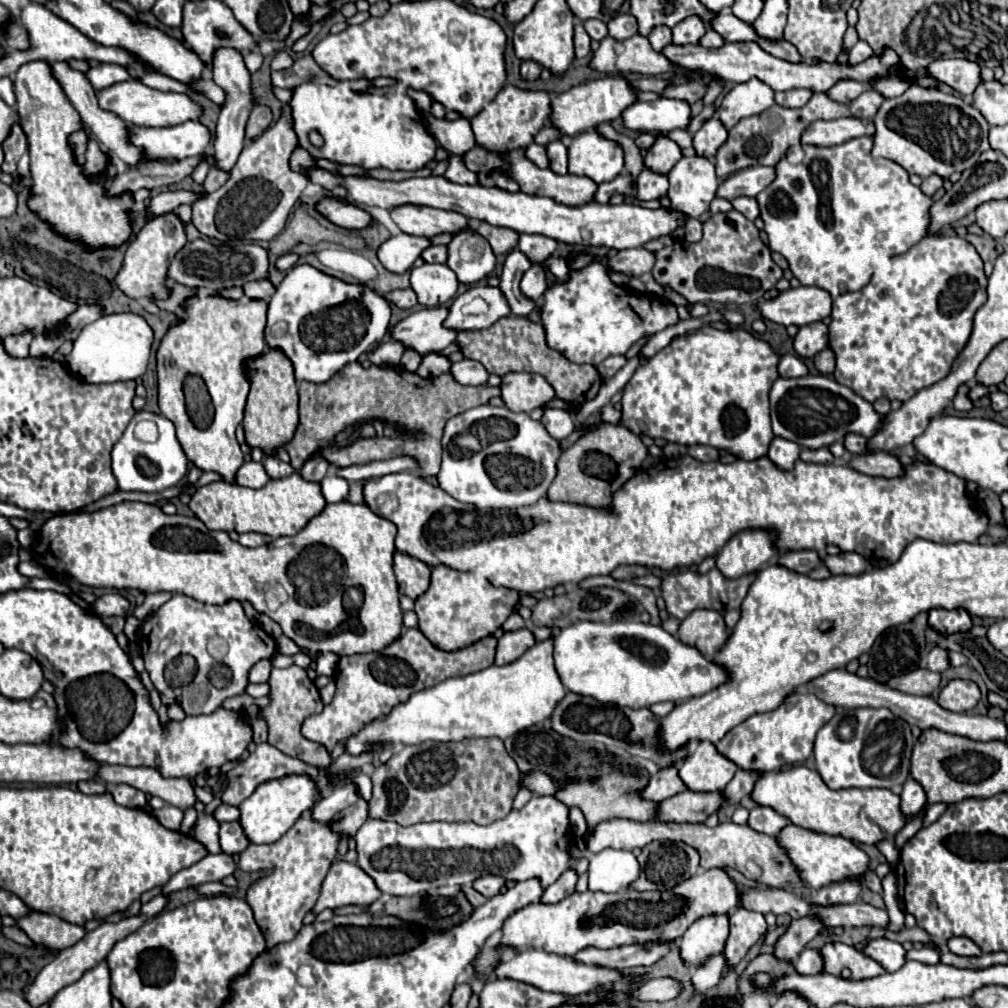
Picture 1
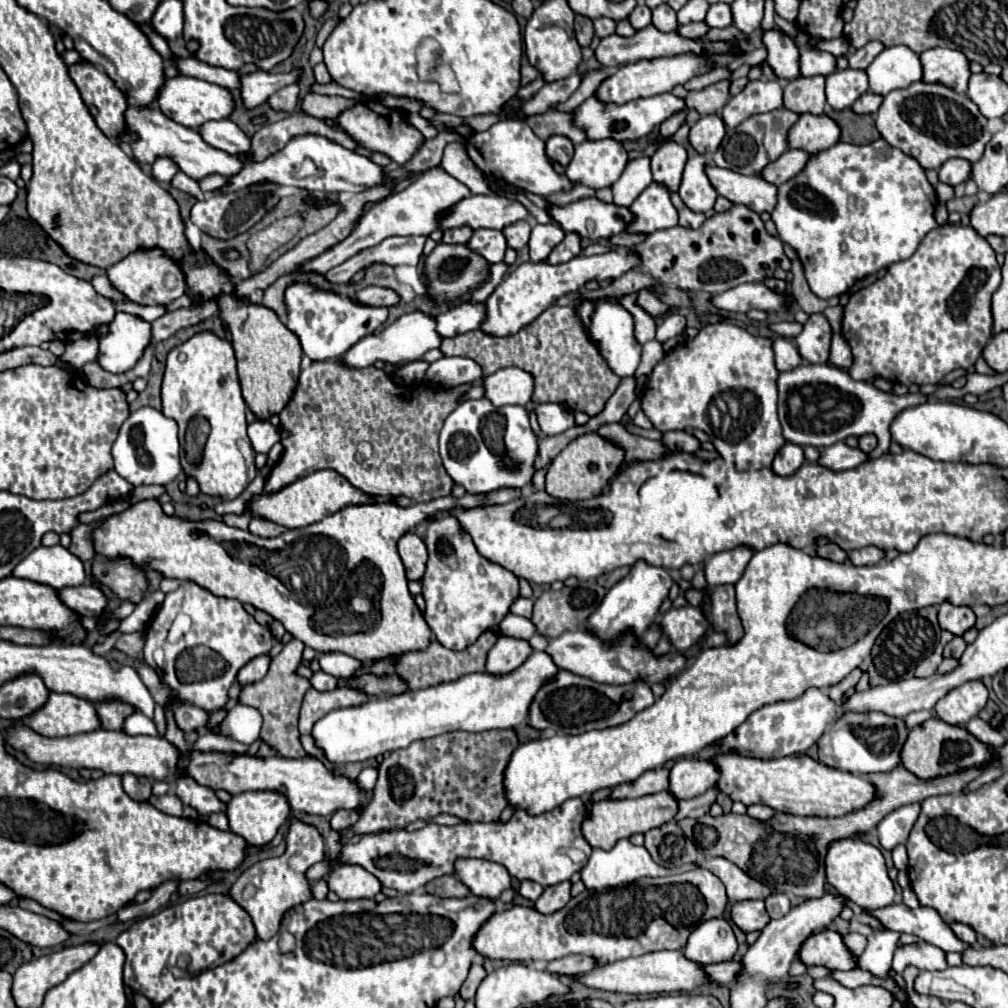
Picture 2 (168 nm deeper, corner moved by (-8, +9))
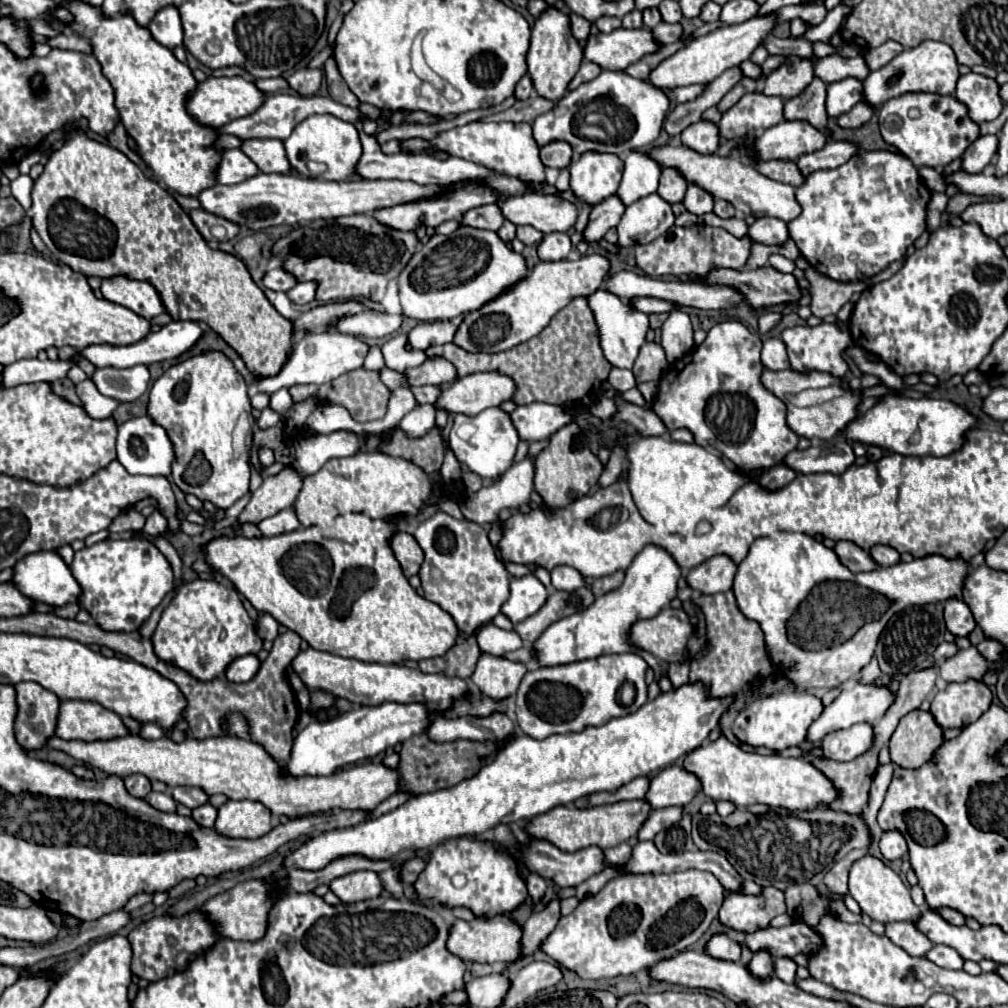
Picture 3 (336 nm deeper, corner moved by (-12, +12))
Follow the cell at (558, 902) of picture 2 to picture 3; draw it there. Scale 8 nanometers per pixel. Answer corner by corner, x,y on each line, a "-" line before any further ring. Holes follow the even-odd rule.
554,896
542,912
532,914
526,920
522,938
522,956
536,952
538,944
542,944
542,940
556,928
558,920
560,920
560,898

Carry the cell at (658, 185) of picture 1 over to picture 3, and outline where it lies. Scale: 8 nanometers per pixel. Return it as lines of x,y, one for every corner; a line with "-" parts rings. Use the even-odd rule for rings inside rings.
658,194
636,200
626,206
618,224
618,244
634,246
634,242
650,242
674,224
672,206

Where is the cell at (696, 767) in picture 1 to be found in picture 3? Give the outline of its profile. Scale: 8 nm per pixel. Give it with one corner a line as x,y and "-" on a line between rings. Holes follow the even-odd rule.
668,766
652,776
646,800
650,800
654,808
686,806
700,790
702,782
696,774
688,772
684,766

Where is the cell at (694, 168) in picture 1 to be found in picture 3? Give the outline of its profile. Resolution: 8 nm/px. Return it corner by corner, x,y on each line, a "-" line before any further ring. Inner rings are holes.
690,182
688,184
688,192
684,196
684,206
686,206
688,212
694,212
696,216
702,216
706,212
712,212
714,198
704,188
700,188
698,184

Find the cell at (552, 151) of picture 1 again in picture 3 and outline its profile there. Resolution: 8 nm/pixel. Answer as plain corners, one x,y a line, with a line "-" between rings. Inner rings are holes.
554,140
546,146
540,148
540,158
542,158
542,164
548,166
548,168
568,168
570,162
572,162
572,146
562,142
562,140

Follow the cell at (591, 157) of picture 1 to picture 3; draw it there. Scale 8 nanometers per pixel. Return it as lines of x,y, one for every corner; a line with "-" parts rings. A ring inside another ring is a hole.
584,152
570,164
570,190
580,202
598,204
614,196
622,178
624,162
608,152

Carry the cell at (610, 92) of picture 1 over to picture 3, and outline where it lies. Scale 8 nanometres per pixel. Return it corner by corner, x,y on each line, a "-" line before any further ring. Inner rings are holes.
774,14
764,16
764,18
756,16
744,24
718,28
718,30
714,30
702,38
692,40
688,46
684,46
676,54
668,56
666,60
662,60
650,72
648,82
660,90
674,90
680,86
690,86
690,84
708,84
710,80
716,80
724,70
734,68
740,62
748,60
750,54
754,52
754,48
770,34
772,28
774,28

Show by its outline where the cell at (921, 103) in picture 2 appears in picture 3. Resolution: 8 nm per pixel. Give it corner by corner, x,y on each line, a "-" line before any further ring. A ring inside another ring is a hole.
906,92
898,98
890,98
878,110
878,126
882,138
892,144
898,152
908,156
916,168
944,168
952,160
960,158
962,152
980,138
980,126
970,120
968,108
954,96
938,96
930,92
-
910,108
920,110
920,118
910,118

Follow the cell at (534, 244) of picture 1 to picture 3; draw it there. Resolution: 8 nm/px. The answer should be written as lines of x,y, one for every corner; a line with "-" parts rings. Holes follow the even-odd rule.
550,232
550,234
544,234
542,242
538,244
538,256
540,256
540,260
550,260
550,262
564,260
564,258
568,258
570,248
572,248
572,242
570,242
568,234

